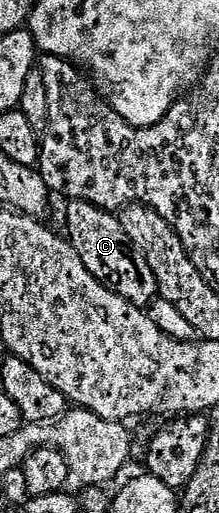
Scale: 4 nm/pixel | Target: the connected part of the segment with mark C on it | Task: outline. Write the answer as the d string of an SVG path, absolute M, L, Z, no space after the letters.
M71 200L66 206L65 236L94 278L133 305L149 307L159 300L156 275L152 275L152 267L148 267L148 259L144 259L136 243L128 239L121 220L90 202Z

